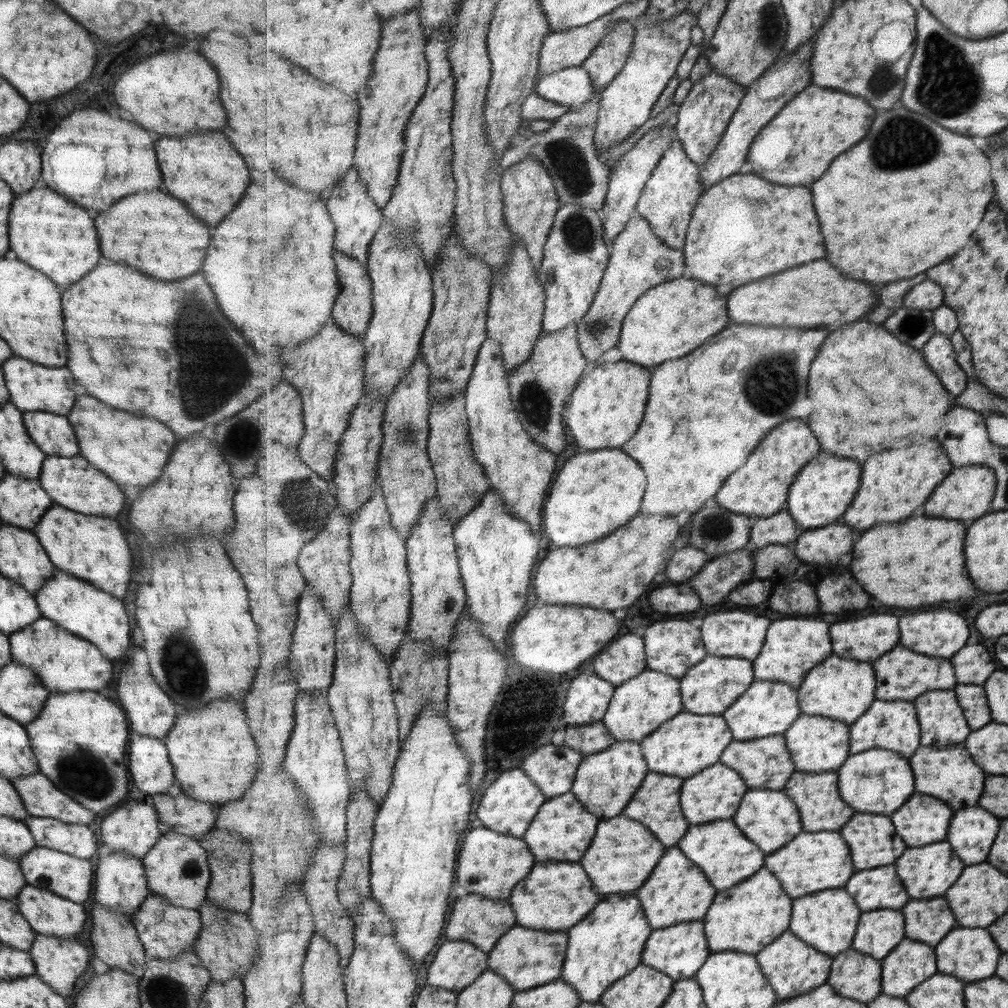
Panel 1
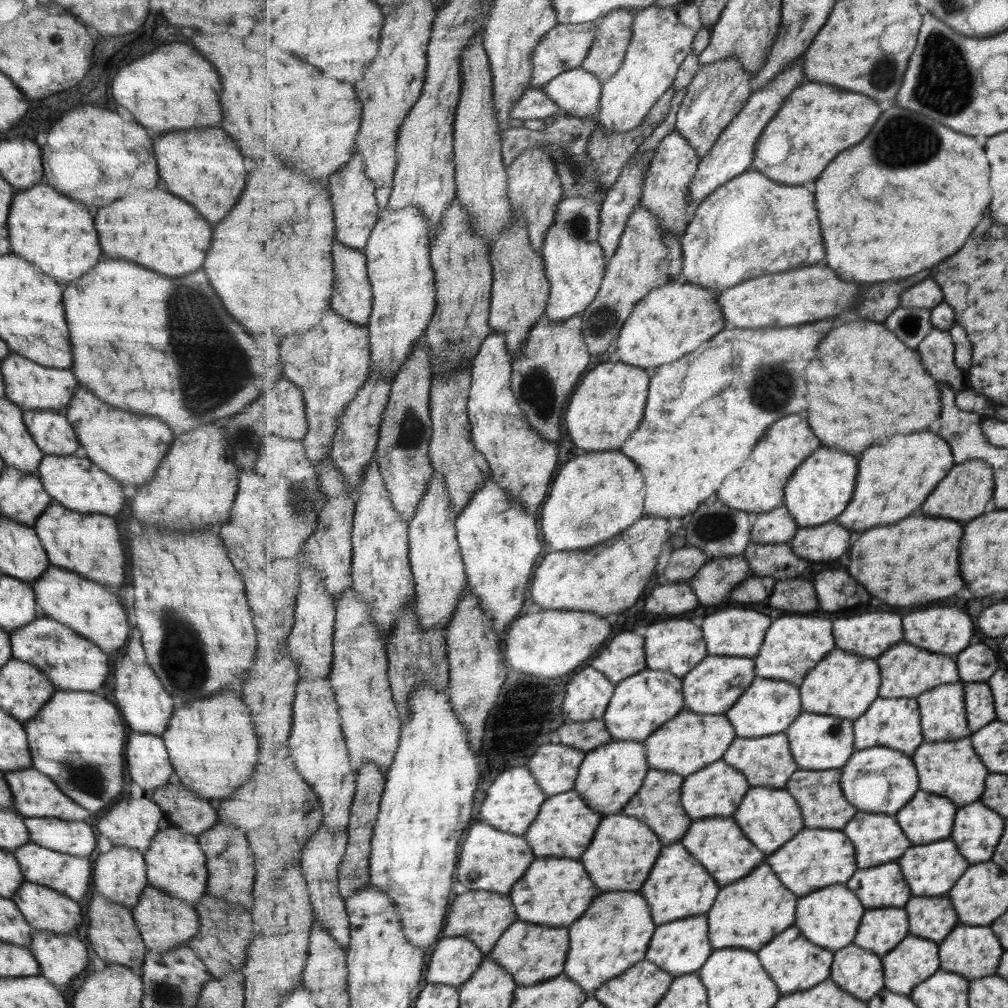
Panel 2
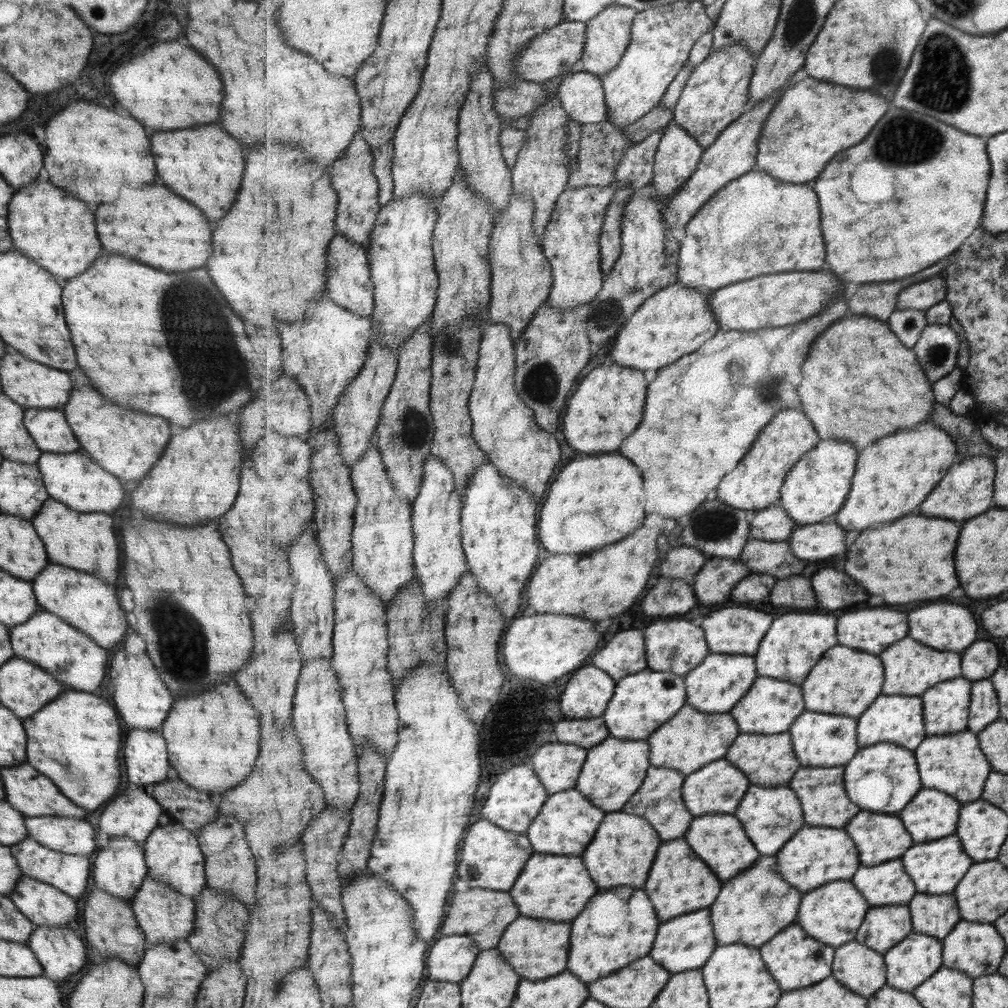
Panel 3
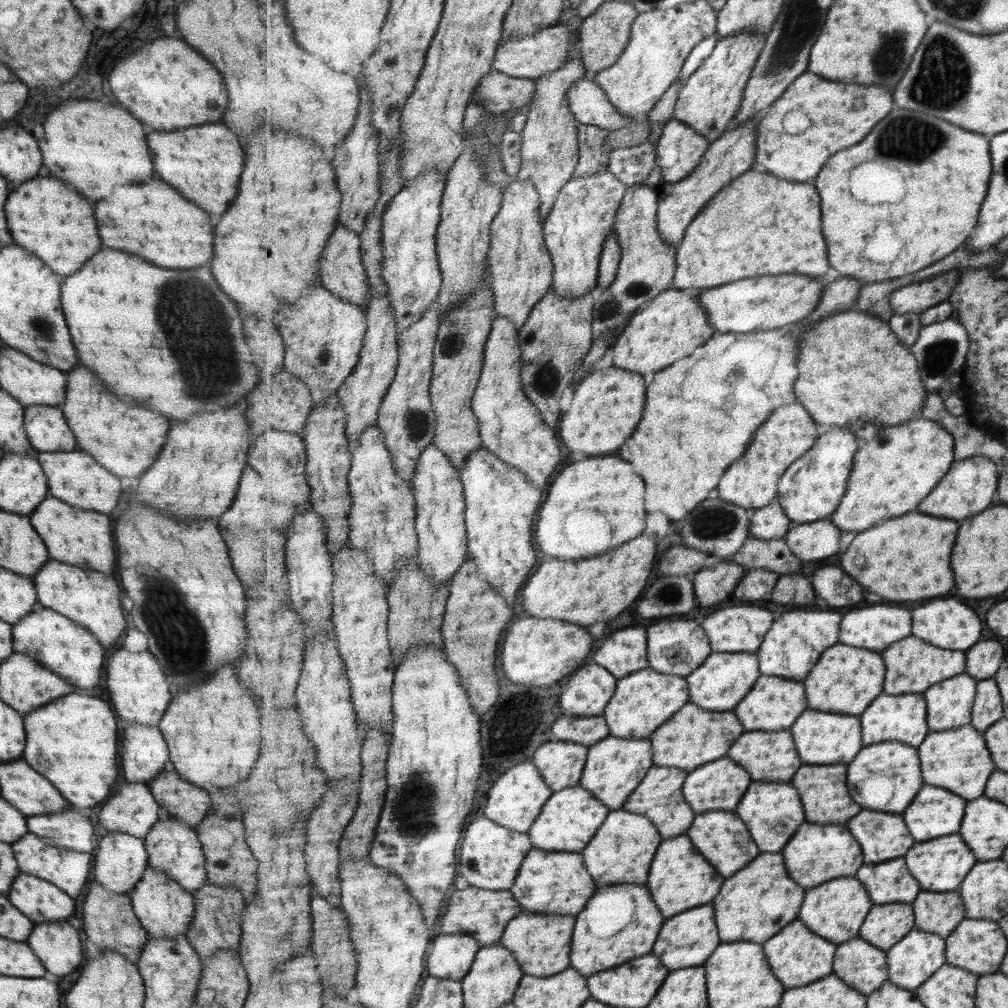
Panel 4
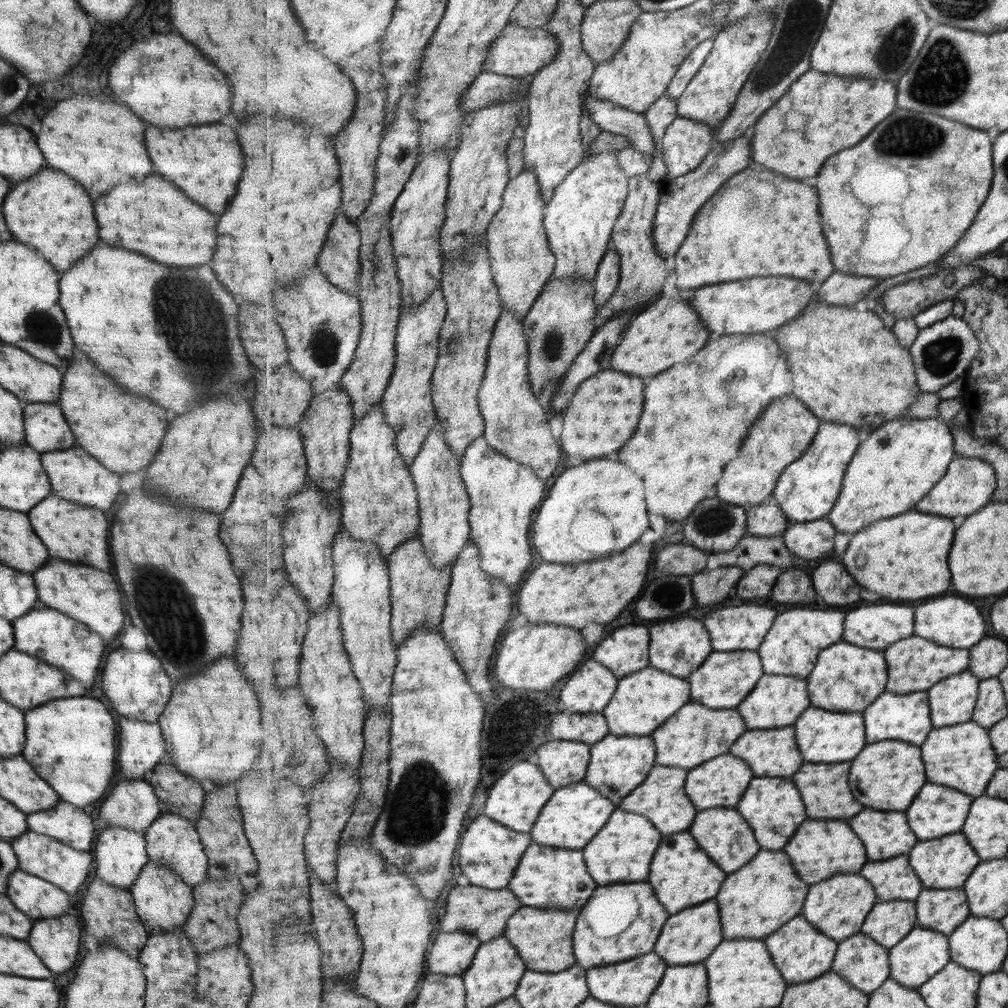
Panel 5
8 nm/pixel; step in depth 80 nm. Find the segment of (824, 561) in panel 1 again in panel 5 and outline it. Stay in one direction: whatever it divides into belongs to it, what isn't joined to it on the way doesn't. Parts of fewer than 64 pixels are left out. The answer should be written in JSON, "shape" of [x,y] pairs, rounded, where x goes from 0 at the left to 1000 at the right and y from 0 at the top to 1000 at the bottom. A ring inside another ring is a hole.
{"shape":[[[821,515],[803,518],[785,518],[776,533],[785,548],[799,556],[820,552],[828,544],[828,522]]]}

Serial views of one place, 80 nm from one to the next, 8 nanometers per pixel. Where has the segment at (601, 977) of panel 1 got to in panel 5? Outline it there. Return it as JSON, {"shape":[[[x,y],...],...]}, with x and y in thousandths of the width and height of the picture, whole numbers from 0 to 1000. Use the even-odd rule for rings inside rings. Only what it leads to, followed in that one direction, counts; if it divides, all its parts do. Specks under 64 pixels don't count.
{"shape":[[[644,875],[608,877],[608,879],[592,881],[592,887],[588,887],[588,891],[582,895],[580,903],[572,913],[569,929],[571,956],[584,962],[588,958],[612,956],[644,946],[651,941],[651,935],[654,933],[654,927],[662,911],[664,911],[664,905],[656,899]],[[590,919],[620,919],[620,923],[612,929],[614,933],[604,933],[604,931],[592,929]]]}

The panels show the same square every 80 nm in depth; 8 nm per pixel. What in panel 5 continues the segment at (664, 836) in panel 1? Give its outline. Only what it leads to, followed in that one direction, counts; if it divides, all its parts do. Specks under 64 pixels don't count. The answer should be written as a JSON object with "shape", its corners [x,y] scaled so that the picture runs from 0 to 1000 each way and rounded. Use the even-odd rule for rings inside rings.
{"shape":[[[650,760],[642,774],[633,780],[632,784],[623,788],[624,792],[621,790],[620,796],[616,796],[614,802],[624,804],[624,806],[632,806],[632,808],[640,808],[642,812],[648,812],[648,817],[660,829],[684,823],[693,804],[688,800],[688,796],[680,788],[680,774],[682,774],[682,764],[666,762],[666,760]]]}

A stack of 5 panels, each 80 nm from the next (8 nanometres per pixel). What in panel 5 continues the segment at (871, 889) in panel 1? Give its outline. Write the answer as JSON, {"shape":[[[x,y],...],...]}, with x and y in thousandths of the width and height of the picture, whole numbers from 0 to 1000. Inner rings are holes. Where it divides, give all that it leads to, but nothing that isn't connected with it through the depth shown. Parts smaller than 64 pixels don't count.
{"shape":[[[902,849],[884,851],[878,855],[862,855],[854,867],[868,879],[872,894],[909,894],[916,883],[914,873],[902,859]]]}

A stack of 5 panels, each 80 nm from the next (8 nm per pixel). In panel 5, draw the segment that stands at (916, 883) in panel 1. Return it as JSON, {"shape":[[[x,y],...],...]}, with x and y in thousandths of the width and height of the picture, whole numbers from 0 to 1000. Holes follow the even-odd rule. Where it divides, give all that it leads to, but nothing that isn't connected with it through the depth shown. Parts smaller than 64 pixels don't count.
{"shape":[[[943,827],[938,831],[912,835],[902,845],[902,849],[904,849],[904,859],[910,863],[910,869],[918,875],[918,881],[951,881],[959,875],[967,859],[973,855],[973,851],[967,847],[957,827]]]}

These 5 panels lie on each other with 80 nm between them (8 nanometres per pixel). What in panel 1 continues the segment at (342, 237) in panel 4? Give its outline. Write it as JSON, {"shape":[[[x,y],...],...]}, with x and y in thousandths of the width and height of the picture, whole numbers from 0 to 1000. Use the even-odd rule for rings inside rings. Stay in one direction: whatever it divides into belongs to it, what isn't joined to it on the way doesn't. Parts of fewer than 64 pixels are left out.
{"shape":[[[337,248],[332,252],[334,268],[337,274],[337,294],[334,295],[329,317],[333,319],[342,330],[360,336],[366,325],[371,311],[371,282],[364,265],[360,264],[353,256],[340,252]]]}

